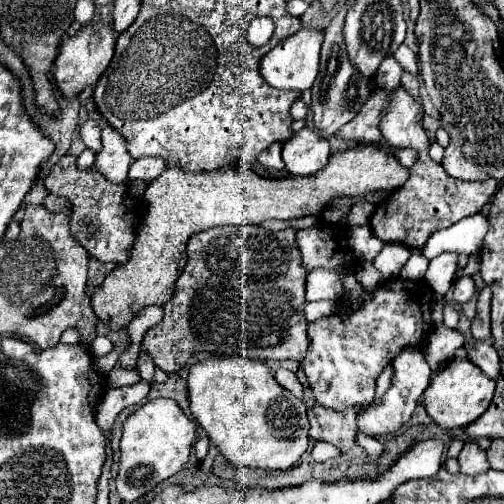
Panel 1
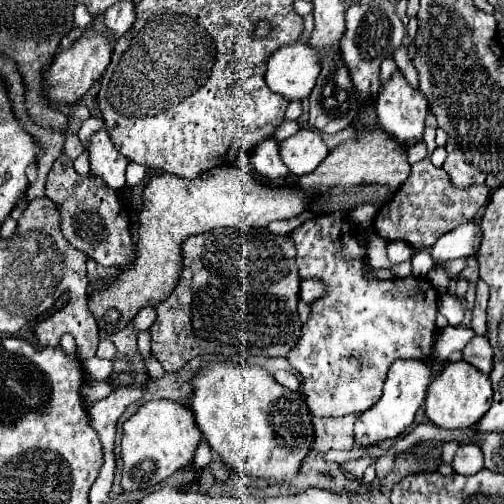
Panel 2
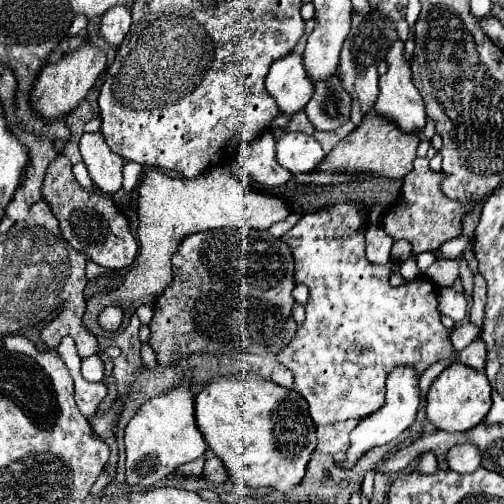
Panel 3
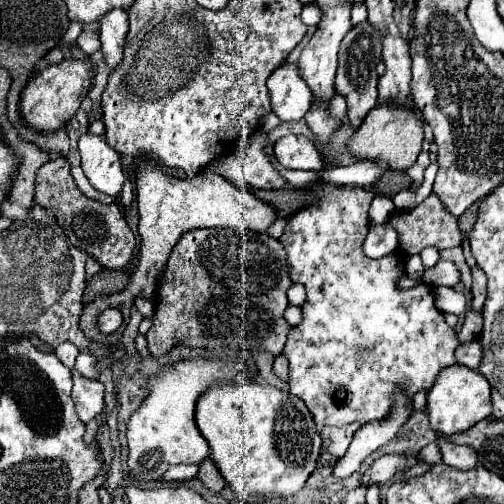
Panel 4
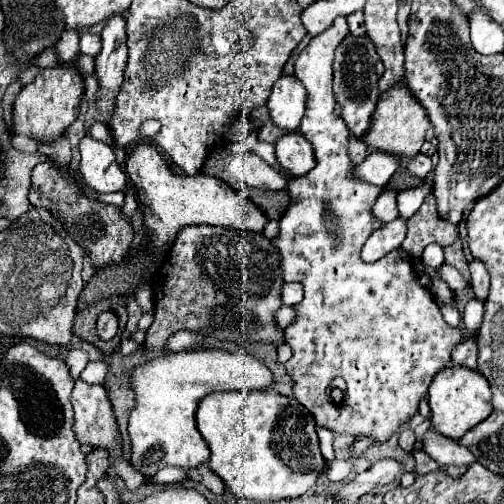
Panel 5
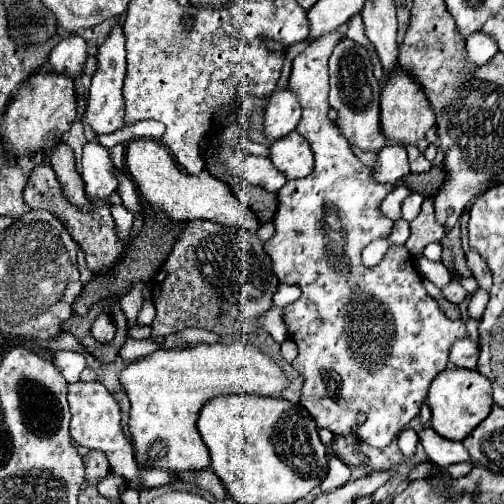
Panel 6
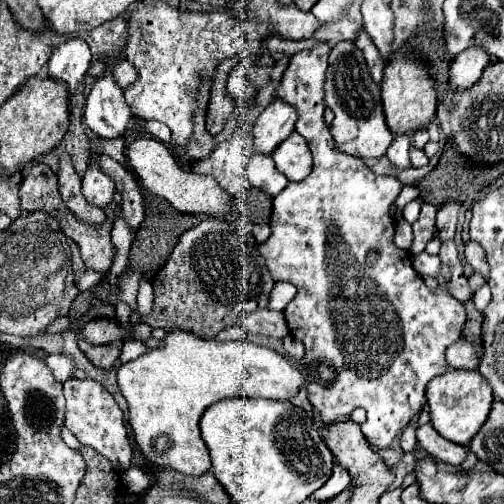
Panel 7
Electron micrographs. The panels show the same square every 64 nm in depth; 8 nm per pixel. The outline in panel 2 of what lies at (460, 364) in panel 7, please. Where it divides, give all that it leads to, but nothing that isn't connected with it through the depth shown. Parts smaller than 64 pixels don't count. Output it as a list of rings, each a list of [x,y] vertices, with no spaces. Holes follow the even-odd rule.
[[[486,336],[472,338],[466,346],[466,352],[462,350],[462,360],[472,364],[474,368],[478,368],[484,374],[490,374],[490,370],[492,370],[492,348],[490,348]]]

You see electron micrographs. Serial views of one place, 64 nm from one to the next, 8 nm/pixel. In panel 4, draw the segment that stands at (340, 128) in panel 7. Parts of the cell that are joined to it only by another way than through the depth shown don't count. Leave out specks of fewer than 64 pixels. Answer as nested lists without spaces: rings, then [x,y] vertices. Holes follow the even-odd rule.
[[[356,26],[352,28],[342,44],[340,44],[340,52],[338,52],[338,70],[336,70],[336,92],[340,92],[346,102],[348,102],[348,120],[352,128],[358,128],[362,124],[362,120],[366,118],[366,114],[378,104],[378,74],[376,74],[376,66],[380,62],[382,56],[382,44],[380,44],[380,36],[372,26]]]

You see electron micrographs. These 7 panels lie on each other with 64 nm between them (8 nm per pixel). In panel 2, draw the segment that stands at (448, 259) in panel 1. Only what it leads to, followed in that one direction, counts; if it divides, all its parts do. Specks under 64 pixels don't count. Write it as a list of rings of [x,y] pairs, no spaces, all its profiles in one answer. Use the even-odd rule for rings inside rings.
[[[436,266],[436,268],[430,270],[428,280],[432,282],[432,286],[434,286],[440,294],[444,294],[444,292],[448,290],[448,286],[450,286],[450,278],[448,278],[448,274],[446,274],[440,266]]]

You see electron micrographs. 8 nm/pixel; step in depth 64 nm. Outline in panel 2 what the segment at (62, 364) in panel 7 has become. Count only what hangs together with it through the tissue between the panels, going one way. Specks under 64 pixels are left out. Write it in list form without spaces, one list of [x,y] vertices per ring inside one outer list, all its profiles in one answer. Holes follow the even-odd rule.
[[[98,356],[82,362],[84,372],[88,372],[88,380],[108,380],[112,372],[112,360],[102,360]]]

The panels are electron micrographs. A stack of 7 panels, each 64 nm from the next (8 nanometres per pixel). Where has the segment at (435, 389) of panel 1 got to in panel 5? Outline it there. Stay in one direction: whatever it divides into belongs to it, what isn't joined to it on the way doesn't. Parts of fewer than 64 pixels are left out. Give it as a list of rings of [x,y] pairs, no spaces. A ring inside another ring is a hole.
[[[448,366],[440,370],[428,390],[428,404],[430,404],[430,424],[436,432],[444,434],[446,438],[460,440],[470,428],[480,424],[488,418],[488,414],[494,410],[490,402],[490,384],[478,370],[468,370],[460,366]]]

